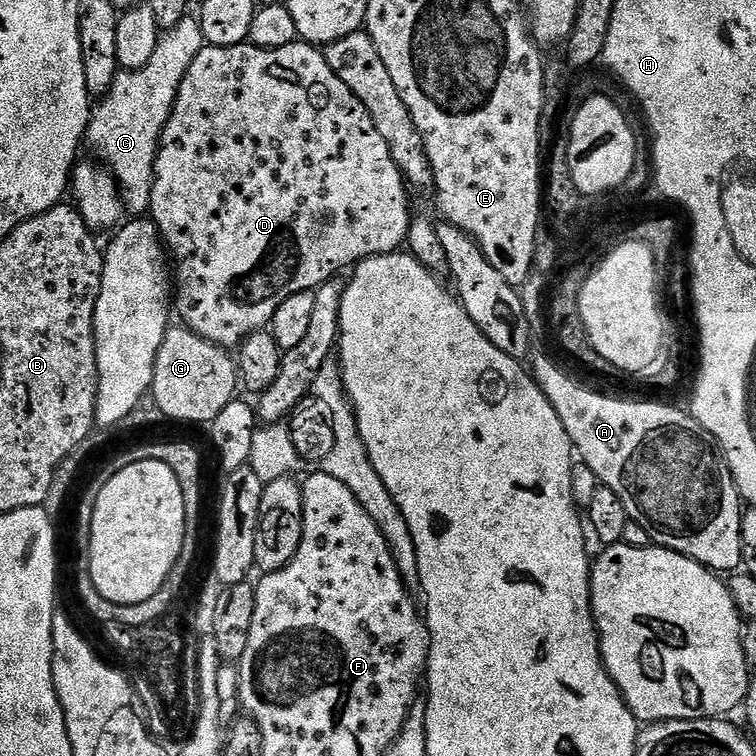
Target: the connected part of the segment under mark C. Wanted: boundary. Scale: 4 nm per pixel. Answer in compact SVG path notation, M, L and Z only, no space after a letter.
M188 14L172 29L165 31L160 37L158 46L154 46L154 54L150 62L141 68L117 71L114 82L106 95L99 97L98 103L92 108L92 118L88 122L86 133L87 143L96 147L96 152L109 172L116 177L120 185L120 199L124 201L125 213L140 218L148 212L152 179L156 155L160 149L160 135L174 110L174 102L178 98L178 86L182 86L182 78L186 78L186 70L190 70L190 62L198 58L200 51L206 47L204 35L200 29L200 21L195 15Z

